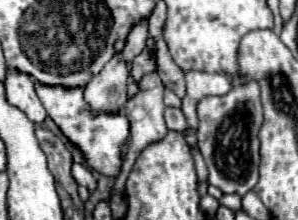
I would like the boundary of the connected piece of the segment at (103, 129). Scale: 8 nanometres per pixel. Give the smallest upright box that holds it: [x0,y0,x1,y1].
[35,82,129,176]

